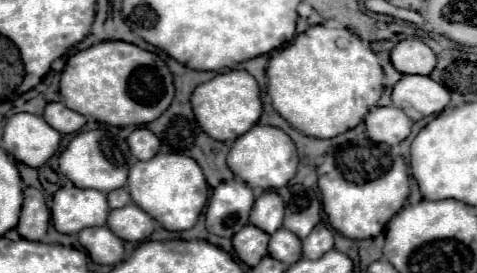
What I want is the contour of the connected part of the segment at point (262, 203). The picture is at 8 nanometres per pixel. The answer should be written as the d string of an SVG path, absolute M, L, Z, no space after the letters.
M264 192L256 198L254 208L250 212L250 224L258 226L266 234L274 234L282 226L284 206L282 198L276 192Z

